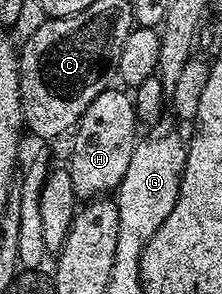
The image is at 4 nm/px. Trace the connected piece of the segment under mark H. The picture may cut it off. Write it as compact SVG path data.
M110 86L82 114L74 129L72 153L68 156L66 167L70 182L74 182L74 194L77 201L87 202L115 193L122 182L126 170L130 167L130 157L136 149L138 121L133 97L119 87Z

